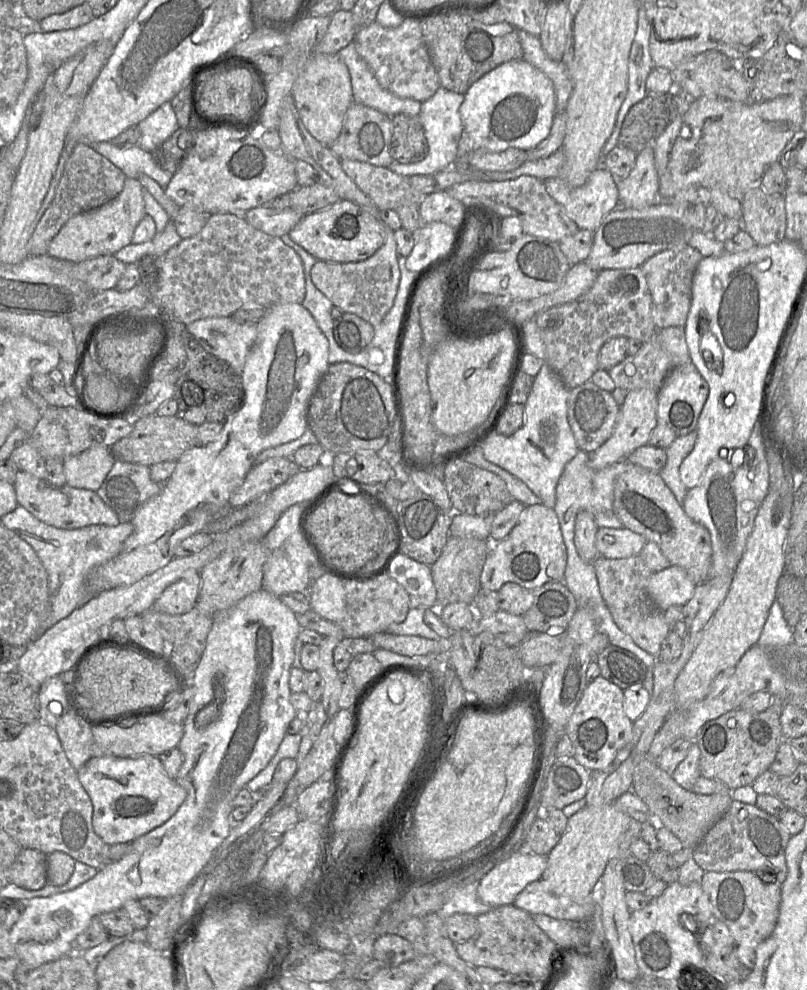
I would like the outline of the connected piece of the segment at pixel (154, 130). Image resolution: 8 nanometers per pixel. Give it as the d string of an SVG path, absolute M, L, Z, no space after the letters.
M171 102L162 104L137 126L141 134L138 146L148 152L157 149L179 128Z

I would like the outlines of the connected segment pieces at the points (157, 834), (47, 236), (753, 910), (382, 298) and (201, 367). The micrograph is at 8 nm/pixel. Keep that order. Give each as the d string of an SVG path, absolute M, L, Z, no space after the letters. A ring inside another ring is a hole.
M263 588L249 594L232 608L219 612L213 616L212 627L206 640L206 647L200 657L197 668L190 678L193 687L193 697L189 707L189 713L183 722L183 736L177 747L181 751L184 761L175 780L187 792L185 801L178 808L175 814L165 823L133 840L131 842L130 851L123 858L118 861L113 861L103 869L99 870L93 878L87 880L80 886L73 890L47 897L34 897L29 900L21 900L25 902L25 909L18 921L9 929L9 935L10 942L13 944L16 951L16 961L14 962L18 962L22 969L35 969L47 962L69 955L72 953L72 941L88 927L90 920L93 917L97 917L104 912L123 908L124 904L128 900L140 900L145 897L158 897L165 900L176 894L183 894L184 898L184 893L193 883L193 879L202 873L202 869L212 859L215 855L215 851L228 836L232 827L232 809L234 798L242 788L246 787L250 780L252 780L267 766L283 740L288 724L298 715L290 702L291 691L289 688L289 675L294 660L295 641L298 638L298 634L301 629L302 627L296 619L296 614L287 607L278 596L273 595ZM214 705L221 705L222 715L220 715L217 720L214 720L206 729L201 730L201 728L198 728L196 721L193 721L195 713L203 706L206 710L209 710Z
M77 144L66 160L55 195L38 222L29 242L29 256L46 255L51 240L73 216L96 209L116 198L124 187L126 176L111 161L87 144Z
M707 871L702 888L708 895L716 919L724 922L735 943L755 948L773 933L780 912L782 886L773 874L759 871Z
M386 226L383 245L369 258L359 262L337 263L317 261L312 267L314 285L343 313L352 313L372 326L382 322L392 308L397 294L400 270L394 231Z
M184 332L182 337L186 349L184 366L179 370L174 398L178 403L176 416L199 426L203 423L224 423L244 404L245 390L240 374L226 361L205 351L197 340Z

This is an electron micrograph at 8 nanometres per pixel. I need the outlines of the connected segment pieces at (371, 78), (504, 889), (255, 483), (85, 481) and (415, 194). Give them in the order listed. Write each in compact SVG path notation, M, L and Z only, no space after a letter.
M354 42L341 49L337 55L349 70L355 103L371 107L390 117L400 113L410 116L419 115L422 102L398 97L384 89L357 52Z
M515 852L480 880L478 897L493 908L513 904L528 884L542 877L546 867L547 855Z
M293 456L273 457L255 464L246 475L243 484L232 493L229 503L232 508L242 507L261 495L267 495L298 470Z
M91 447L63 459L66 484L97 491L115 463L110 447Z
M340 159L343 171L374 202L377 209L397 210L403 206L418 206L425 194L413 189L409 177L389 168L351 159Z

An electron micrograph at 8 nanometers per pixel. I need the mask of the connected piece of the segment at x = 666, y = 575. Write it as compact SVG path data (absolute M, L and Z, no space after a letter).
M679 566L652 572L646 592L654 604L666 611L671 606L684 606L693 596L696 584Z

